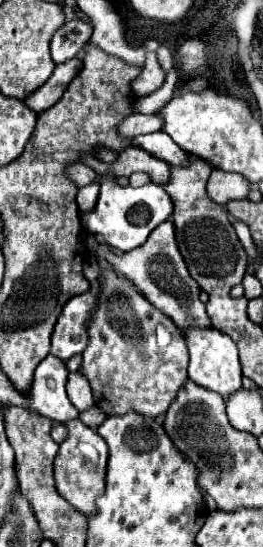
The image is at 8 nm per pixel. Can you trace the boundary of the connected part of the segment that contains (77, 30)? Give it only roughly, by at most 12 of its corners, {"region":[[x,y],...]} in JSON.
{"region":[[67,21],[51,39],[55,63],[73,59],[91,37],[91,25]]}

